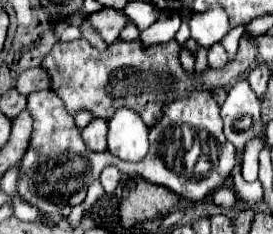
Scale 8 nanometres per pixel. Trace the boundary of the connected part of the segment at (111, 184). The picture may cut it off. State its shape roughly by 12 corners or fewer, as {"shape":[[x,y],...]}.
{"shape":[[106,167],[100,183],[108,195],[114,193],[120,181],[116,167]]}

